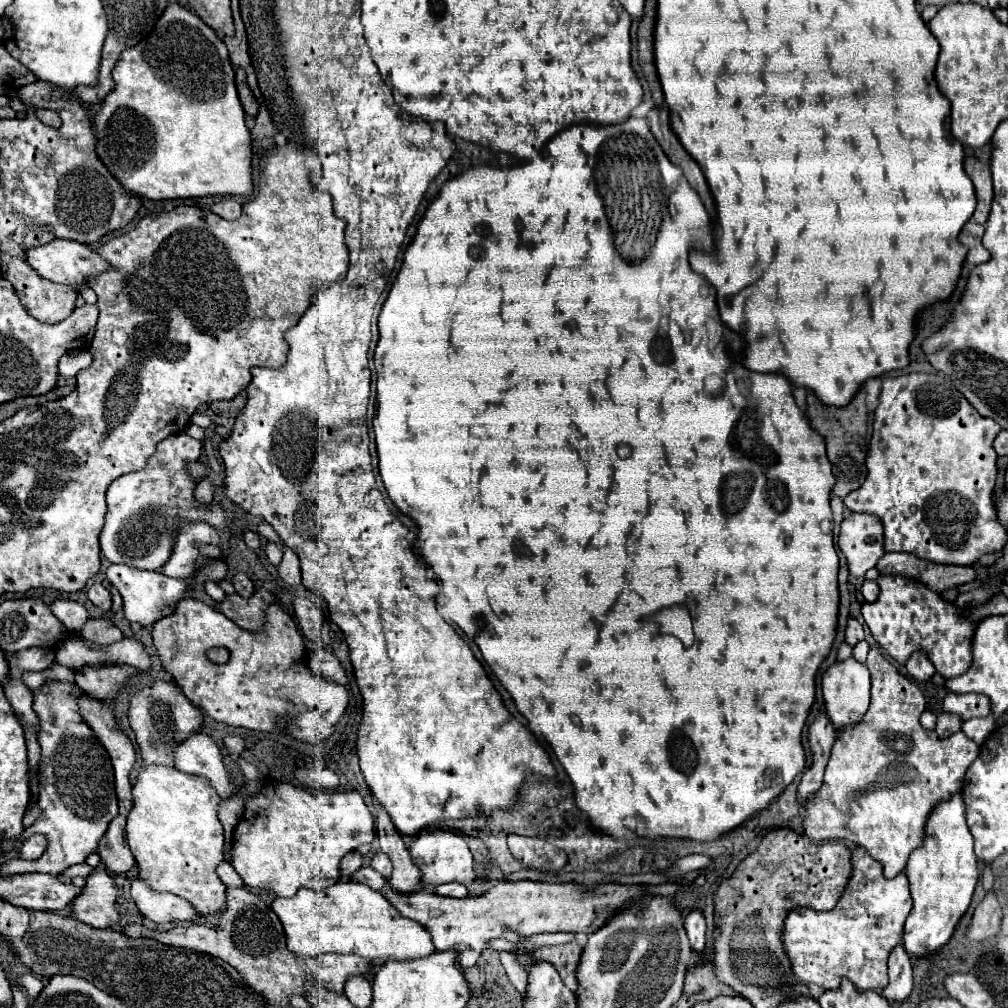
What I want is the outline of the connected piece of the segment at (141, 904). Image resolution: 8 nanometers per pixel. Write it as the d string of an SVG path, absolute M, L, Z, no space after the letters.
M144 880L132 882L132 900L140 908L142 916L150 922L162 924L172 920L194 920L198 914L196 910L182 898L170 892L156 892L148 888Z

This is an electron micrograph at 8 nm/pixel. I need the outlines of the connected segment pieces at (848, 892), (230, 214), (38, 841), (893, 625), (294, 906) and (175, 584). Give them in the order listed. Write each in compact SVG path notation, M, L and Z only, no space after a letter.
M864 848L852 850L852 876L848 888L844 888L836 908L830 912L816 912L812 908L794 908L788 912L782 928L782 950L790 958L790 970L802 984L816 984L824 990L840 986L840 980L850 978L858 990L884 990L888 986L888 956L890 950L902 940L904 920L912 908L912 896L908 878L900 872L894 878L886 878L878 862L874 862Z
M220 200L212 206L212 212L222 216L222 218L228 218L228 220L236 220L242 212L242 206L236 202L236 200Z
M40 834L26 838L20 848L24 860L38 860L46 850L48 850L48 840L46 836L40 836Z
M882 574L876 582L880 586L878 600L862 606L864 622L868 624L874 640L900 664L904 664L914 650L922 648L944 678L966 672L972 660L968 646L976 624L962 620L958 614L960 610L954 608L952 602L944 602L938 592L914 584L904 576Z
M338 882L324 890L300 888L292 898L276 898L272 910L284 926L288 948L300 958L316 958L334 952L356 954L366 960L384 956L394 960L416 960L434 952L428 930L400 916L378 890L366 884Z
M110 564L106 570L106 578L118 588L124 600L124 616L128 622L138 622L142 626L152 626L154 622L164 618L164 610L176 606L184 594L192 588L184 580L168 578L160 572L148 572L148 570L136 570L126 564Z

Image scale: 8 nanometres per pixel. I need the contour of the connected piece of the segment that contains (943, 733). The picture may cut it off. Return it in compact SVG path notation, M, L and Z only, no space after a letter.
M938 714L938 722L936 722L936 734L940 736L940 738L948 738L948 736L952 736L954 732L958 732L960 730L960 726L962 726L962 720L958 718L958 716L954 716L954 714Z

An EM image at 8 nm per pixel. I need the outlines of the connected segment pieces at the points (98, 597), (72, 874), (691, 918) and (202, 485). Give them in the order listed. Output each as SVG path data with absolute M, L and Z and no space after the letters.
M98 582L88 588L86 596L88 596L88 600L90 600L94 606L98 606L98 608L102 608L102 610L110 610L110 606L112 606L110 592L108 592L102 584L98 584Z
M76 864L76 866L72 866L72 868L68 868L68 870L64 870L64 876L66 878L88 878L92 872L94 872L96 868L92 868L92 866L88 866L88 864Z
M690 910L690 914L684 920L686 934L690 938L690 946L694 952L700 952L706 944L706 920L700 910Z
M208 476L198 480L198 484L196 484L196 500L200 500L202 504L208 504L208 502L212 502L214 492L216 492L216 486Z

